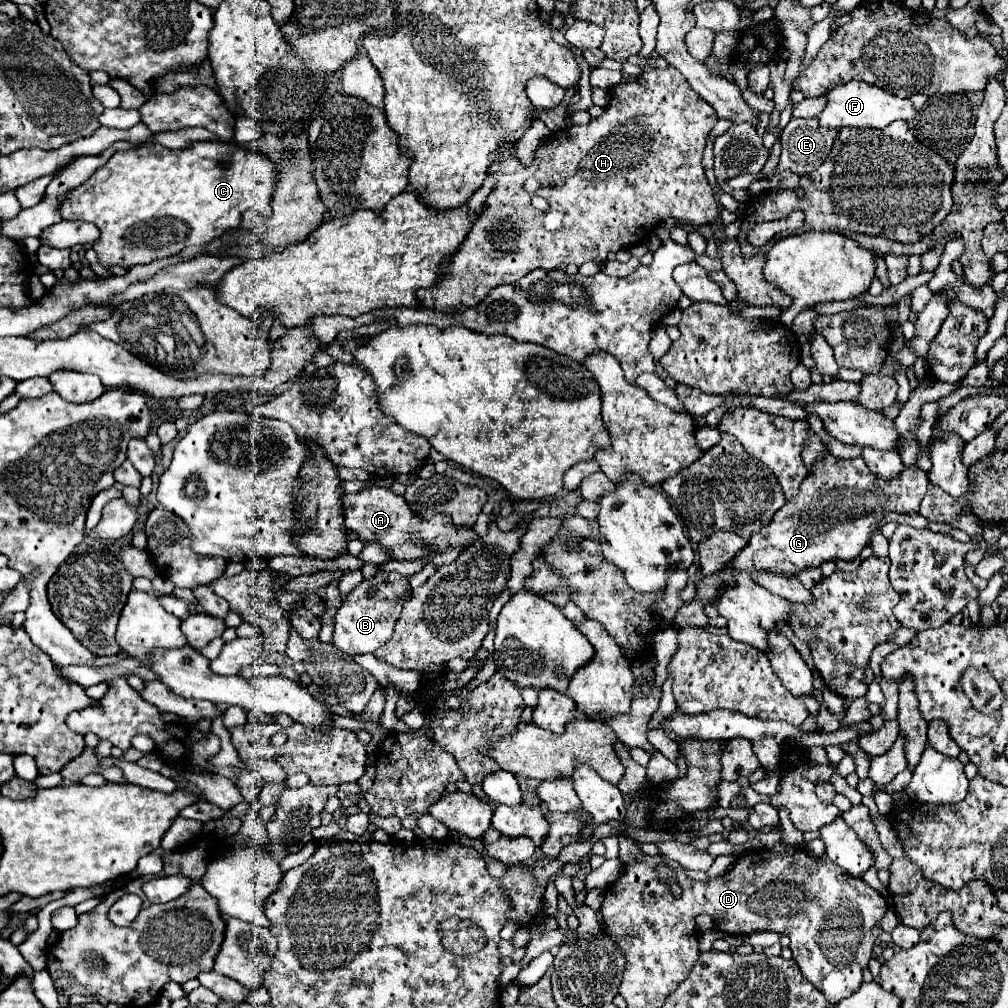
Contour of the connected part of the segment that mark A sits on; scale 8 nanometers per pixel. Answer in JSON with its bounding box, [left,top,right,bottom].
[342,487,480,561]

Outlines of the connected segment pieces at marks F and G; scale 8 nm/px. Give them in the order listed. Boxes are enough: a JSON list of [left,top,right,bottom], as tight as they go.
[[816,81,916,129],[730,455,928,575]]

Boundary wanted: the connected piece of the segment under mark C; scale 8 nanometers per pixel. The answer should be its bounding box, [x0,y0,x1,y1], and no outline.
[60,141,274,269]

